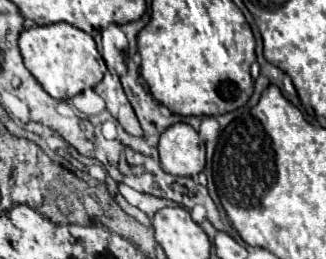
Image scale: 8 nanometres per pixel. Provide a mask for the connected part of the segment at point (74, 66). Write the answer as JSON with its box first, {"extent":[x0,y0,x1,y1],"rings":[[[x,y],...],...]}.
{"extent":[18,23,106,99],"rings":[[[70,23],[26,29],[22,31],[18,45],[26,69],[54,99],[72,99],[74,95],[96,87],[106,73],[106,64],[96,49],[94,39]]]}

